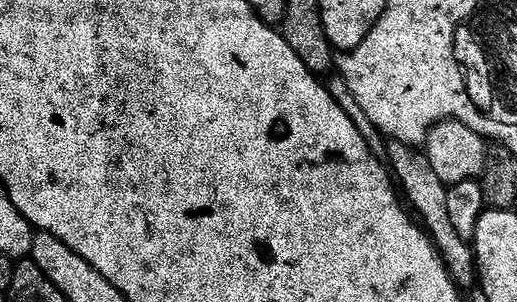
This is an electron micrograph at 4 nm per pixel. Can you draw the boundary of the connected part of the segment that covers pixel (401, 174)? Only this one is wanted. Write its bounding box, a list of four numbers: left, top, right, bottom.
[387,141,476,270]

